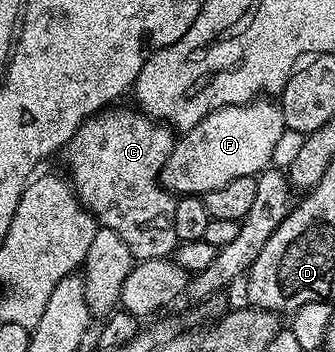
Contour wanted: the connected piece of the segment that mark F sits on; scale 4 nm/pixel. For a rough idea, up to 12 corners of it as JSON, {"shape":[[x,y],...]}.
{"shape":[[269,97],[215,109],[174,142],[174,196],[256,177],[285,129]]}

